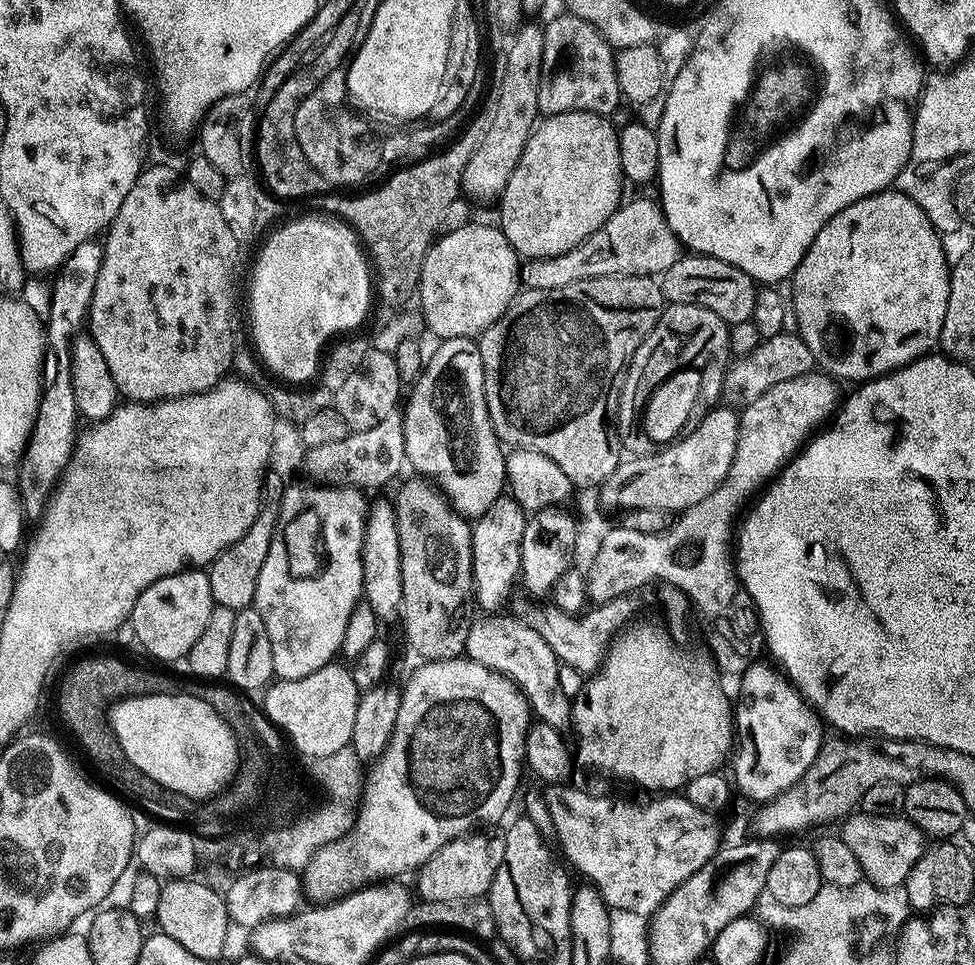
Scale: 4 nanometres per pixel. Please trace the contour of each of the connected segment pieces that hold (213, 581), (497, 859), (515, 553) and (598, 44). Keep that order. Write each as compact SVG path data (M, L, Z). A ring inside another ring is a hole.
M269 471L264 477L260 489L260 509L254 522L242 538L222 550L207 569L210 578L210 594L216 604L230 606L230 610L240 612L244 608L253 607L258 586L258 574L262 574L262 562L266 562L266 554L270 554L270 542L276 533L276 522L280 518L280 503L286 487L285 477Z
M480 834L457 836L455 840L442 844L429 860L419 866L415 875L417 875L416 888L420 891L421 901L446 902L487 897L488 889L492 887L492 879L500 869L504 841L500 838L488 841L486 837L476 835Z
M508 494L501 495L483 514L475 517L472 524L472 587L475 603L480 603L485 613L499 613L512 587L518 584L522 530L526 530L524 507Z
M571 14L556 16L543 25L544 49L538 86L538 106L545 117L563 112L597 112L611 117L612 111L622 104L616 52L590 22Z

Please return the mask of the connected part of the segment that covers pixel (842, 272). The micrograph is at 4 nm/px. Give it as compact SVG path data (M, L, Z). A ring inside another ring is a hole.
M885 190L875 192L872 196L863 196L858 202L848 204L846 210L834 214L834 218L830 218L830 222L826 222L826 226L822 226L822 230L818 230L818 234L806 250L802 262L792 273L790 277L790 285L792 284L791 307L796 307L796 312L800 316L817 316L820 319L820 329L817 330L816 336L822 343L832 344L835 342L836 336L832 333L832 327L835 324L840 327L840 332L844 335L845 342L848 343L844 348L844 353L840 356L840 360L844 364L838 365L836 368L837 373L835 373L841 381L863 382L878 376L887 376L889 372L895 372L897 368L904 368L913 360L929 355L939 345L942 326L946 317L947 303L950 299L950 265L946 254L942 250L937 225L932 225L932 220L928 216L931 215L925 209L918 207L906 193L899 190Z

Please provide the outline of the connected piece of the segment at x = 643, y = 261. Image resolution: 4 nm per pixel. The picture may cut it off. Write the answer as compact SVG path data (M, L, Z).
M655 199L632 200L621 203L614 215L604 224L602 236L608 239L604 252L592 256L591 239L557 256L537 260L525 259L520 265L520 282L524 288L534 290L558 290L570 282L589 280L592 276L651 276L663 274L679 260L682 245L670 230L664 217L664 209Z

